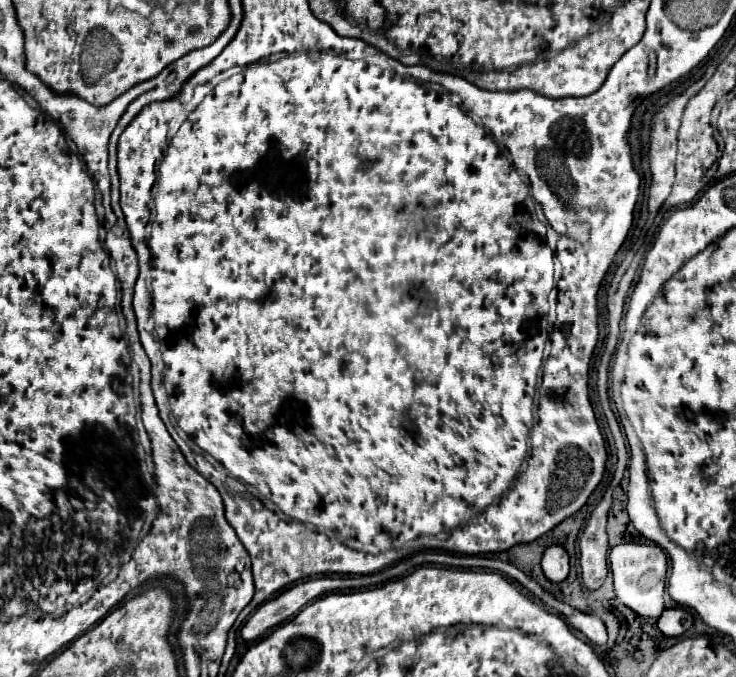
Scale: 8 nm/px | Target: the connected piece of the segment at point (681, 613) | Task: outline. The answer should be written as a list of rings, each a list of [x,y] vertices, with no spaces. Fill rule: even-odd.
[[[669,608],[659,618],[659,630],[665,636],[681,636],[693,626],[693,614],[683,608]]]

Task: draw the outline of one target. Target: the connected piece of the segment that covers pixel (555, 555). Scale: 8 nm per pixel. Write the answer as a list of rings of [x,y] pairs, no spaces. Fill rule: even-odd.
[[[549,546],[541,560],[543,572],[551,582],[563,582],[569,574],[569,554],[563,546]]]

